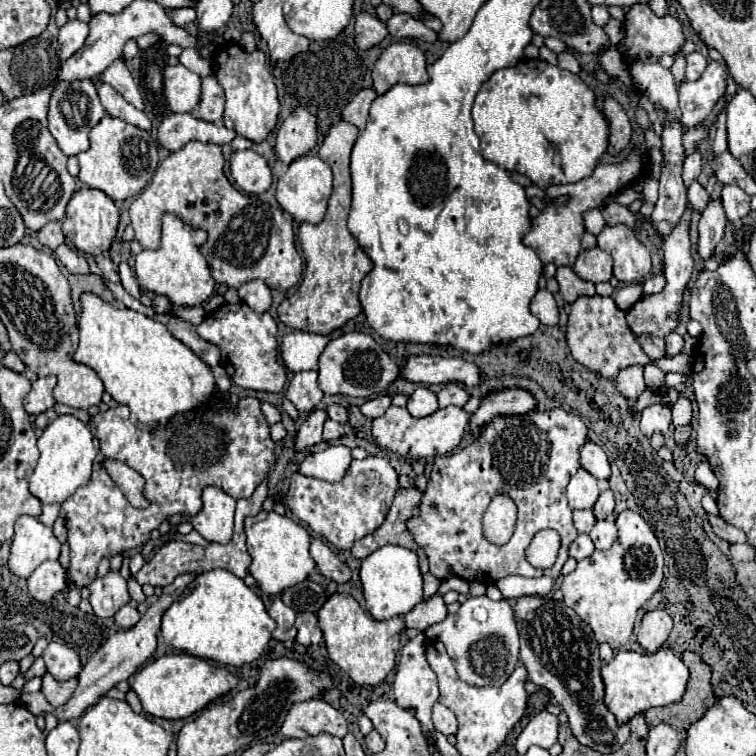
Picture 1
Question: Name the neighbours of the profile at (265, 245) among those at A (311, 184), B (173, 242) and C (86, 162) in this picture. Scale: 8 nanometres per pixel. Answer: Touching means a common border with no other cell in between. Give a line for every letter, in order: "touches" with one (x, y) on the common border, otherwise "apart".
A: touches (288, 213)
B: touches (195, 227)
C: touches (147, 182)

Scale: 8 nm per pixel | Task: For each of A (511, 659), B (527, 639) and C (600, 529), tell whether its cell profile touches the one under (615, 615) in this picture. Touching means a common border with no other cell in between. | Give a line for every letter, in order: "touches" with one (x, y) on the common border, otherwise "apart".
A: apart
B: touches (582, 620)
C: touches (614, 541)

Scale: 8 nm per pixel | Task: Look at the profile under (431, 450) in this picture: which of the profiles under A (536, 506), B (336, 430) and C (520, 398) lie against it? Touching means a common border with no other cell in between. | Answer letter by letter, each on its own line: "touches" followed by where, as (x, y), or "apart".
A: touches (441, 455)
B: apart
C: touches (469, 421)

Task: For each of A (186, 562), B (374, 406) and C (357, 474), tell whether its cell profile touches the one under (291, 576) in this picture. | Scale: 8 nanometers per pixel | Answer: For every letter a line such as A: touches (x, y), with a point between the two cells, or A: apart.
A: touches (246, 539)
B: apart
C: touches (302, 523)

